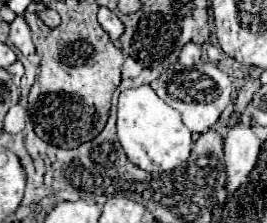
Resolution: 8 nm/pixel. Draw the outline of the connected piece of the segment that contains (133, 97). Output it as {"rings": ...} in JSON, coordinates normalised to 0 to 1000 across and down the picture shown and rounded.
{"rings":[[[562,381],[479,399],[442,444],[442,623],[487,731],[554,767],[614,776],[697,731],[719,668],[704,570],[682,552],[667,498],[629,480]]]}

